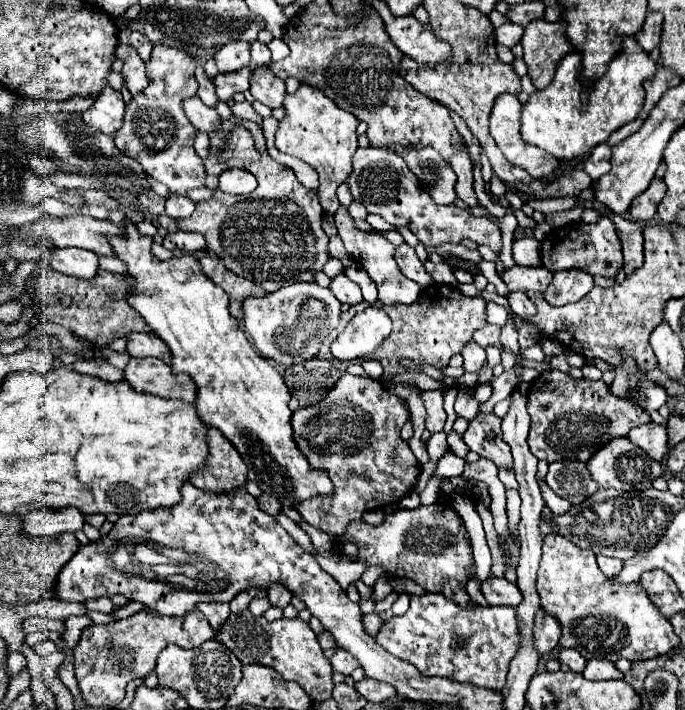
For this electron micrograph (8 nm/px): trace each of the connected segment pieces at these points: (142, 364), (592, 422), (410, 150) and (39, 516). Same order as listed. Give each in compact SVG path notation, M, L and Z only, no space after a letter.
M132 357L124 369L124 381L140 393L182 399L186 403L196 401L196 385L192 379L186 373L174 375L172 369L160 359Z
M546 369L532 381L528 413L532 417L528 435L530 451L546 463L560 459L578 459L586 463L608 439L626 437L632 427L650 423L650 415L642 407L636 407L630 399L616 399L602 379L574 379L556 369Z
M406 147L404 151L400 151L400 155L408 163L408 169L412 169L420 177L420 181L426 185L426 191L436 203L450 205L456 201L456 175L452 167L444 163L444 159L440 159L438 151L434 151L432 147Z
M74 507L64 509L36 509L22 517L24 535L28 537L56 537L66 531L78 531L84 525L84 515Z

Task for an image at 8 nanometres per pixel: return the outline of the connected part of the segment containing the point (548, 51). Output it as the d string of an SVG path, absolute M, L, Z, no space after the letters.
M534 19L524 29L520 43L524 47L528 75L536 89L548 87L560 59L572 53L572 43L568 43L568 37L564 35L564 21L548 23L546 19Z

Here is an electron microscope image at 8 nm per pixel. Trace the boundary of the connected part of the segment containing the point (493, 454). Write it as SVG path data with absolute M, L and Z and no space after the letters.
M480 413L464 433L464 443L470 451L496 463L498 469L512 469L512 451L500 435L500 421L494 413Z

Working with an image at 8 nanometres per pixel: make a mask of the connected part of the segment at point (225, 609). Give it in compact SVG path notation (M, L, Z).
M202 603L202 605L198 605L198 609L206 615L206 619L210 621L210 625L216 633L222 629L222 625L230 617L230 607L228 605L210 605L210 603L206 605L206 603Z

